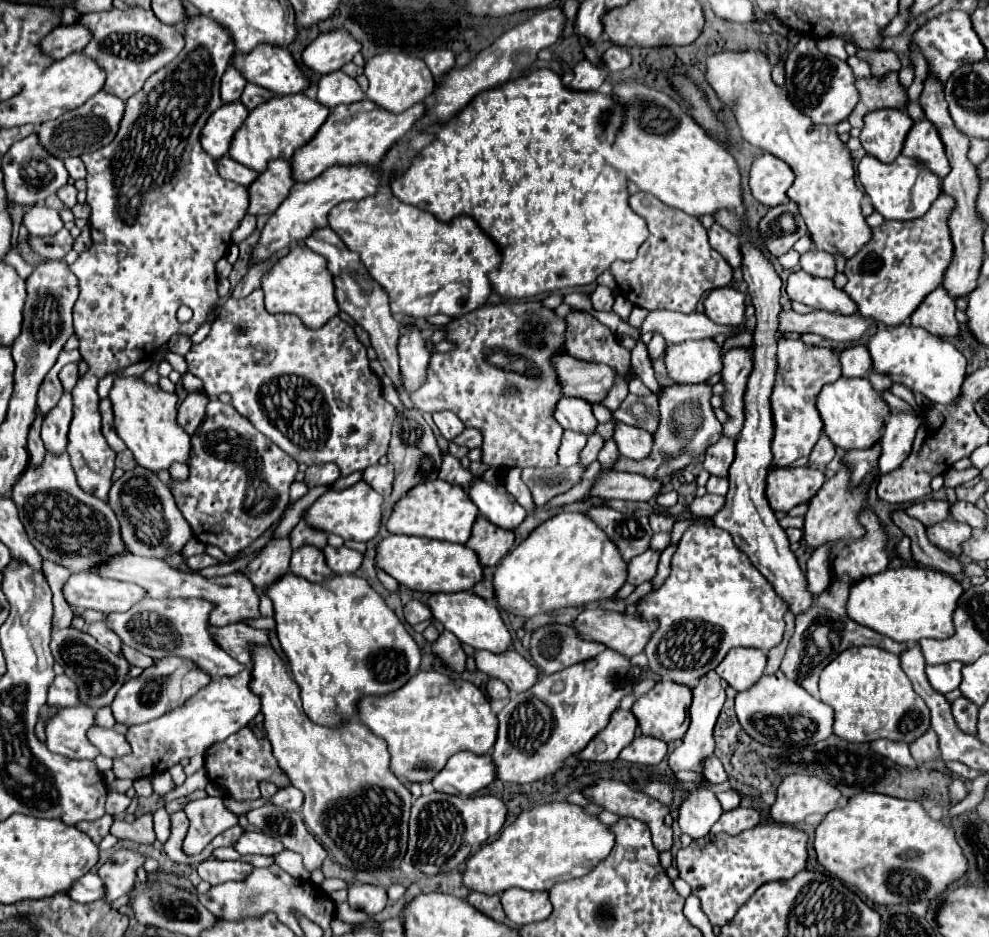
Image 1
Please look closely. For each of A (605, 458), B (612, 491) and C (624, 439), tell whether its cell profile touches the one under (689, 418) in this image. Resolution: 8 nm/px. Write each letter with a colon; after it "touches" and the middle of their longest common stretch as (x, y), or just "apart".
A: touches (616, 462)
B: touches (639, 473)
C: touches (643, 458)

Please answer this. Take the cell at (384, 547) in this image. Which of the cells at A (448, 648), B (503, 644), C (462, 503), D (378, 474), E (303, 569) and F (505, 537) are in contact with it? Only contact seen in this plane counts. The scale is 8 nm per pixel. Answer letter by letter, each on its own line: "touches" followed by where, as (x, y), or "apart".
A: apart
B: touches (451, 592)
C: touches (428, 538)
D: apart
E: apart
F: touches (475, 553)

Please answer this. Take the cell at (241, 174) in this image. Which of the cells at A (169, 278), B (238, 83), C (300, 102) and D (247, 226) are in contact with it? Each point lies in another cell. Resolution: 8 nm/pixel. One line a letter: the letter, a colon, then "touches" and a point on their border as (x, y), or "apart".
A: touches (227, 179)
B: apart
C: touches (242, 164)
D: apart

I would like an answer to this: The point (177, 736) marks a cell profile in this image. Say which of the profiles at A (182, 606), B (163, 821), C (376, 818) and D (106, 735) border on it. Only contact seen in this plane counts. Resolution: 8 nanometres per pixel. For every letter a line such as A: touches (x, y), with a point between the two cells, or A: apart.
A: touches (228, 675)
B: apart
C: touches (252, 690)
D: touches (125, 754)

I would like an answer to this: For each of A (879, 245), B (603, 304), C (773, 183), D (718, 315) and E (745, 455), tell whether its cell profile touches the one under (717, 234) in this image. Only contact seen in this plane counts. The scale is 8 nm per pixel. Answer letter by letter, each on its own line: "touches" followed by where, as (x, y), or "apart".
A: apart
B: apart
C: apart
D: apart
E: touches (741, 252)

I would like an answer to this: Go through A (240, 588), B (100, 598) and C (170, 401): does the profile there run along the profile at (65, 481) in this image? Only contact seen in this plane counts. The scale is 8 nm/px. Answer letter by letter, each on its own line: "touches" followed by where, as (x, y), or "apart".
A: touches (111, 560)
B: touches (84, 571)
C: apart

